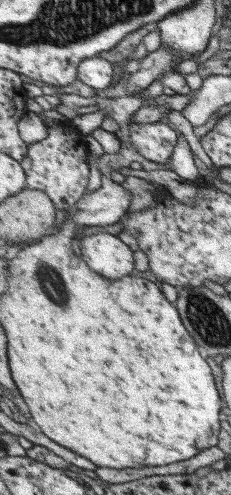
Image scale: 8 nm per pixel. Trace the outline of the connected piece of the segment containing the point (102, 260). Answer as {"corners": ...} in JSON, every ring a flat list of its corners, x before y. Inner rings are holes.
{"corners":[[97,233,80,239,82,256,88,266,107,279,123,279,133,275,135,254,118,236]]}

